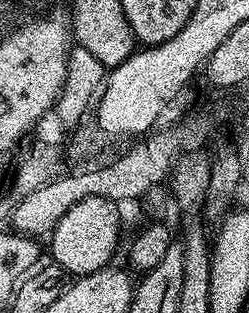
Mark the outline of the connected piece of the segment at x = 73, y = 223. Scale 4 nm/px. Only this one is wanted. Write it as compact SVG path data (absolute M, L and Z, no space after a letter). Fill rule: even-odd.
M102 197L83 199L83 203L75 203L51 234L53 241L52 260L65 270L66 274L86 277L106 268L117 249L117 240L121 237L121 213L118 202L108 201Z

